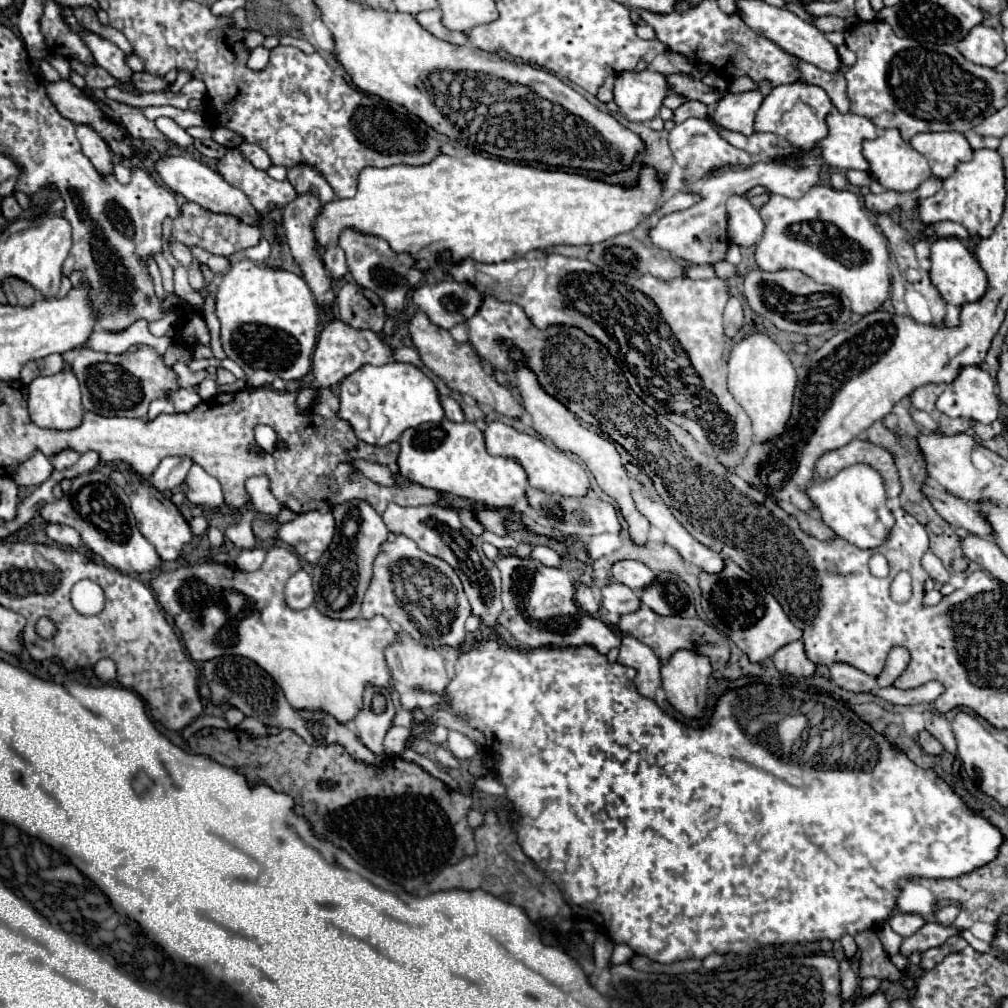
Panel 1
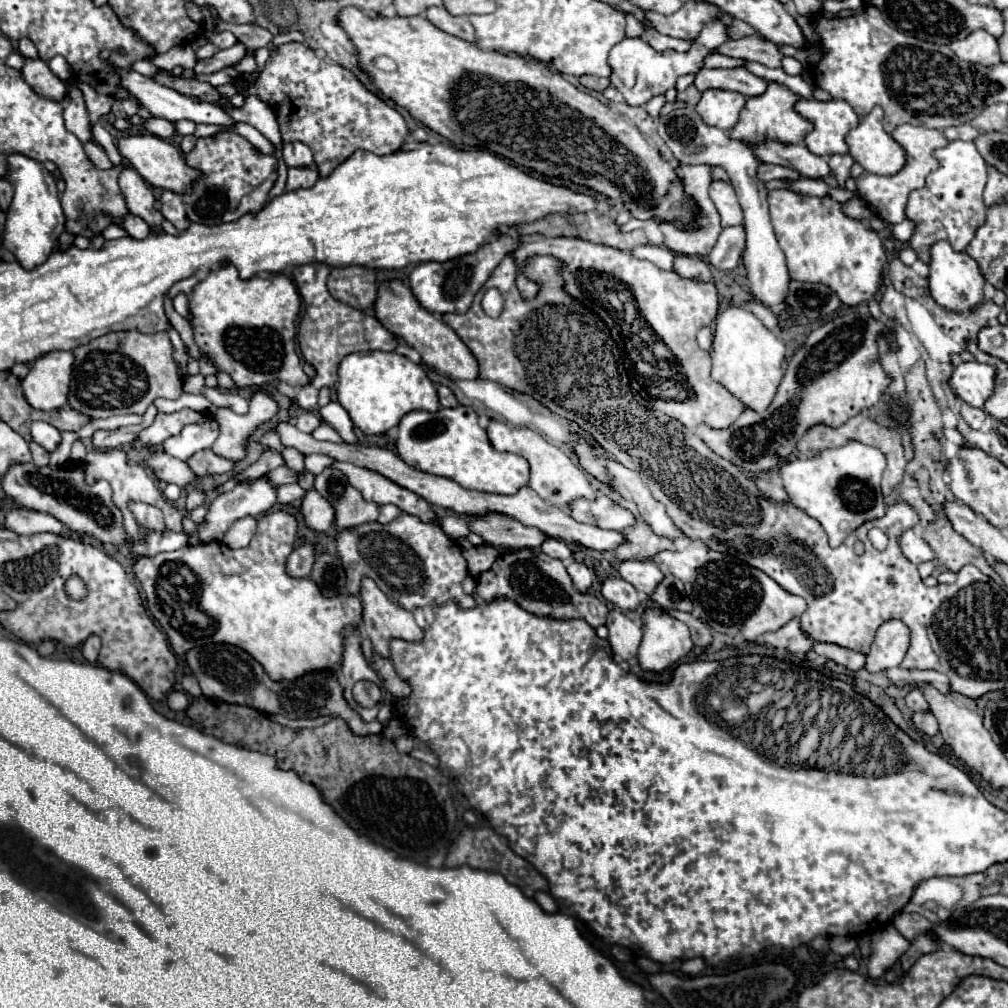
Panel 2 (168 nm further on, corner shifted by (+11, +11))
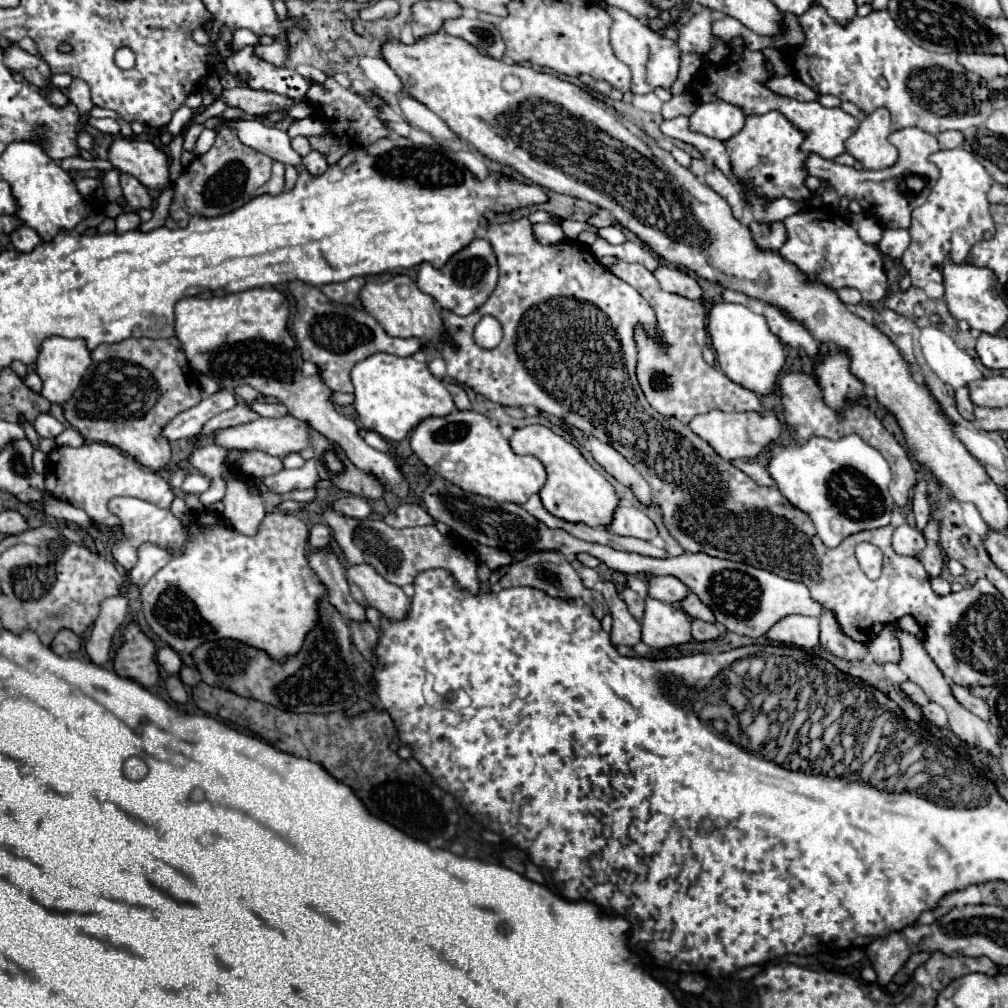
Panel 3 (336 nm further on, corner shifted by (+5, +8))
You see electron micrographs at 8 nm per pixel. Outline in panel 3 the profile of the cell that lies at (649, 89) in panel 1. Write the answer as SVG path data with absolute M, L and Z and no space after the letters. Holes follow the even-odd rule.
M606 7L606 11L614 19L612 33L610 33L612 47L614 47L614 55L622 63L626 63L630 67L630 71L632 71L632 93L644 95L644 93L654 91L656 87L670 89L672 83L676 81L678 67L680 67L680 49L676 47L676 43L672 39L660 37L646 23L642 23L640 19L636 19L634 15L630 15L624 9Z

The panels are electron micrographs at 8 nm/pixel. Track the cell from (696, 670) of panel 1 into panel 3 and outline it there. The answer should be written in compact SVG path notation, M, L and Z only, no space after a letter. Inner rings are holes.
M646 597L646 613L642 619L642 641L652 649L680 645L692 639L692 617L682 609Z

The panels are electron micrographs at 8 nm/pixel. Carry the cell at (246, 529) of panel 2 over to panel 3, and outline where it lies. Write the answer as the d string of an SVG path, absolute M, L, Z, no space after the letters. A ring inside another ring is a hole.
M230 471L222 475L226 481L224 495L224 517L230 519L232 527L244 535L254 535L258 531L260 519L264 519L266 509L260 495L250 493L248 485L234 477Z

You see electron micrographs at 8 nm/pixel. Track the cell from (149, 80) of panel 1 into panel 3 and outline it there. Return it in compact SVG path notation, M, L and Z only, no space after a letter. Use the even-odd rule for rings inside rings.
M234 87L222 91L222 101L230 107L238 107L250 115L262 115L270 111L284 111L296 105L294 99L270 91L254 91L248 87Z

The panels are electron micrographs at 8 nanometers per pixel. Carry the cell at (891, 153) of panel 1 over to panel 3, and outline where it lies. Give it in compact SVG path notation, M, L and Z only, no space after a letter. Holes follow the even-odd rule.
M878 107L864 117L856 133L846 141L846 153L864 165L864 169L892 167L898 159L898 151L888 143L890 113L886 107Z

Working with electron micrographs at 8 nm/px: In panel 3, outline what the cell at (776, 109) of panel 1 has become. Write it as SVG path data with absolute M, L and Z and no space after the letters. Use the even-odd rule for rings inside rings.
M770 111L756 117L746 117L746 125L724 141L724 147L730 155L732 175L736 183L746 187L746 193L756 193L766 199L788 197L794 201L806 201L814 197L814 193L804 185L808 171L806 159L808 155L800 151L800 143L804 141L804 133L798 131L780 111Z

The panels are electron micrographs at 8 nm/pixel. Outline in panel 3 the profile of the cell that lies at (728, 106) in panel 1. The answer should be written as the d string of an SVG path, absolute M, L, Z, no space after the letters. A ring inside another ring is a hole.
M726 101L700 103L698 109L690 115L690 129L712 139L726 141L744 127L746 115L740 107Z

